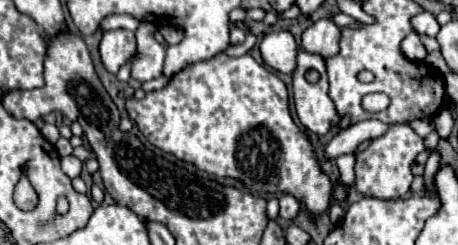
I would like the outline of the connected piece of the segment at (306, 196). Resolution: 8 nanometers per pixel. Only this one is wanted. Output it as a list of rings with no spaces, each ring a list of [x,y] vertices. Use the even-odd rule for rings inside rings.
[[[216,54],[210,60],[196,62],[180,70],[170,78],[170,82],[156,92],[148,92],[146,98],[126,102],[130,120],[136,122],[140,132],[156,148],[174,154],[176,158],[194,164],[200,170],[222,178],[238,178],[252,192],[288,192],[304,202],[312,216],[320,216],[330,206],[330,180],[320,170],[314,156],[310,140],[294,124],[288,110],[288,92],[284,82],[260,66],[250,54],[230,58],[226,54]]]

